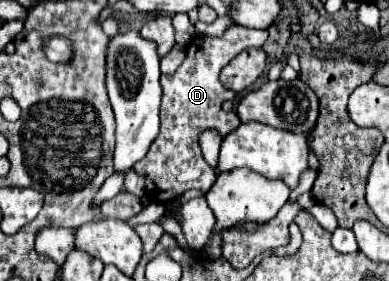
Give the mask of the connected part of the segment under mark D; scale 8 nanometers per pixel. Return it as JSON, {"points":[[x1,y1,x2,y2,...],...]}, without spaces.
{"points":[[239,25,227,29,223,37,195,37,187,45,187,57,183,65,173,75,161,75,161,131,153,141,147,157,137,161,137,165,133,167,139,175,145,177,145,191,149,197,153,197,159,203,171,203,189,189,209,191,217,173,203,159,199,135,205,129,213,129,221,137,227,137,231,129,237,129,237,119,233,119,233,113,223,113,221,109,221,105,225,101,233,101,237,93,219,85,219,73,245,47,261,47,265,39,267,31,247,29]]}

